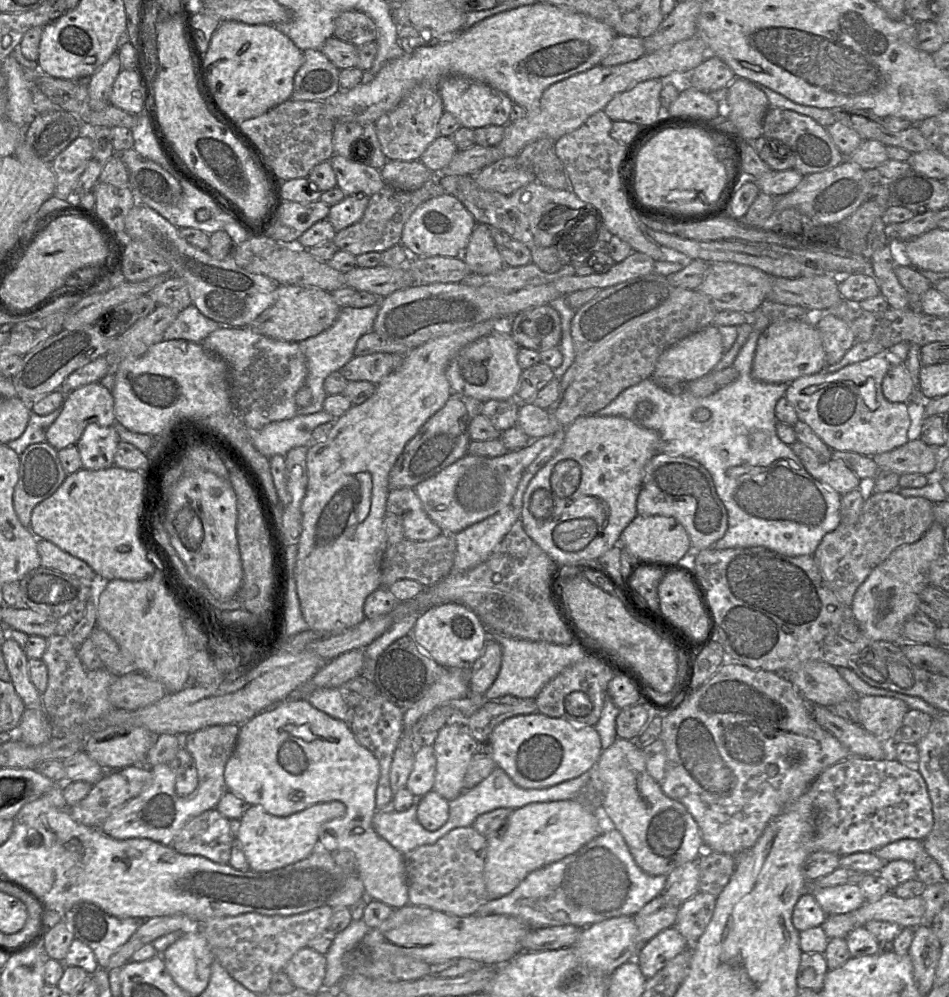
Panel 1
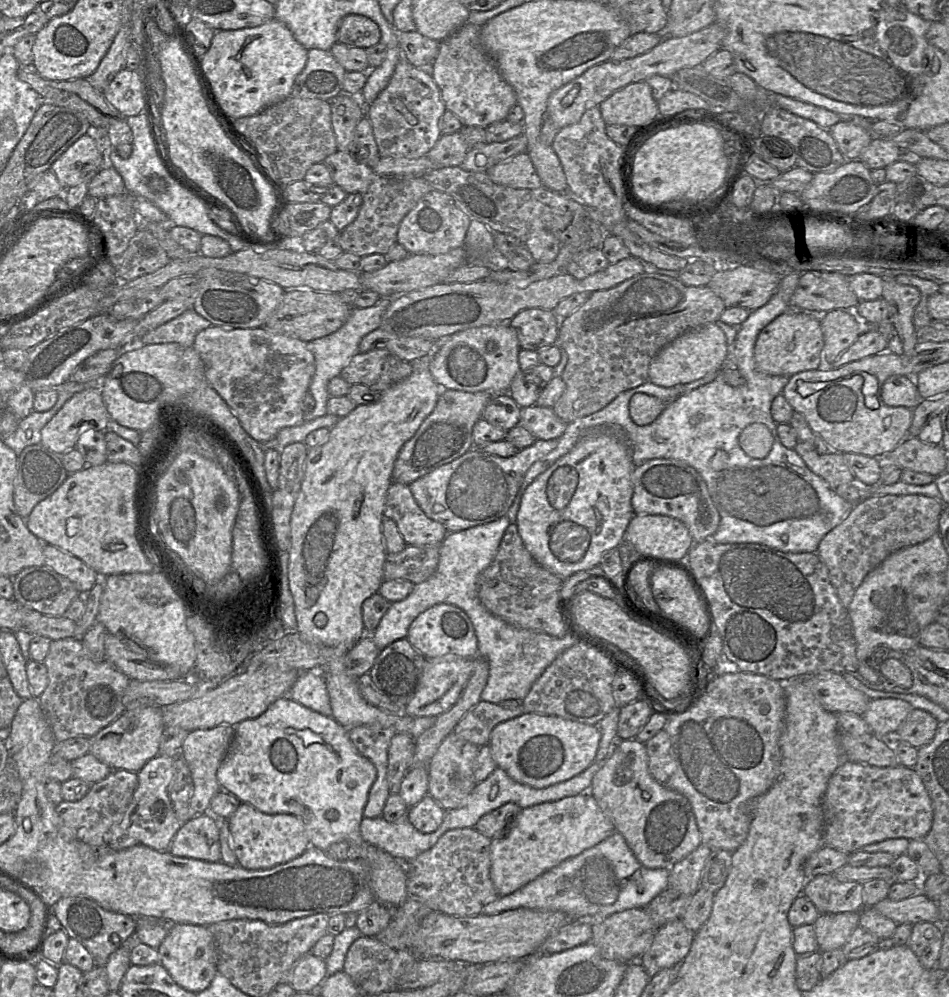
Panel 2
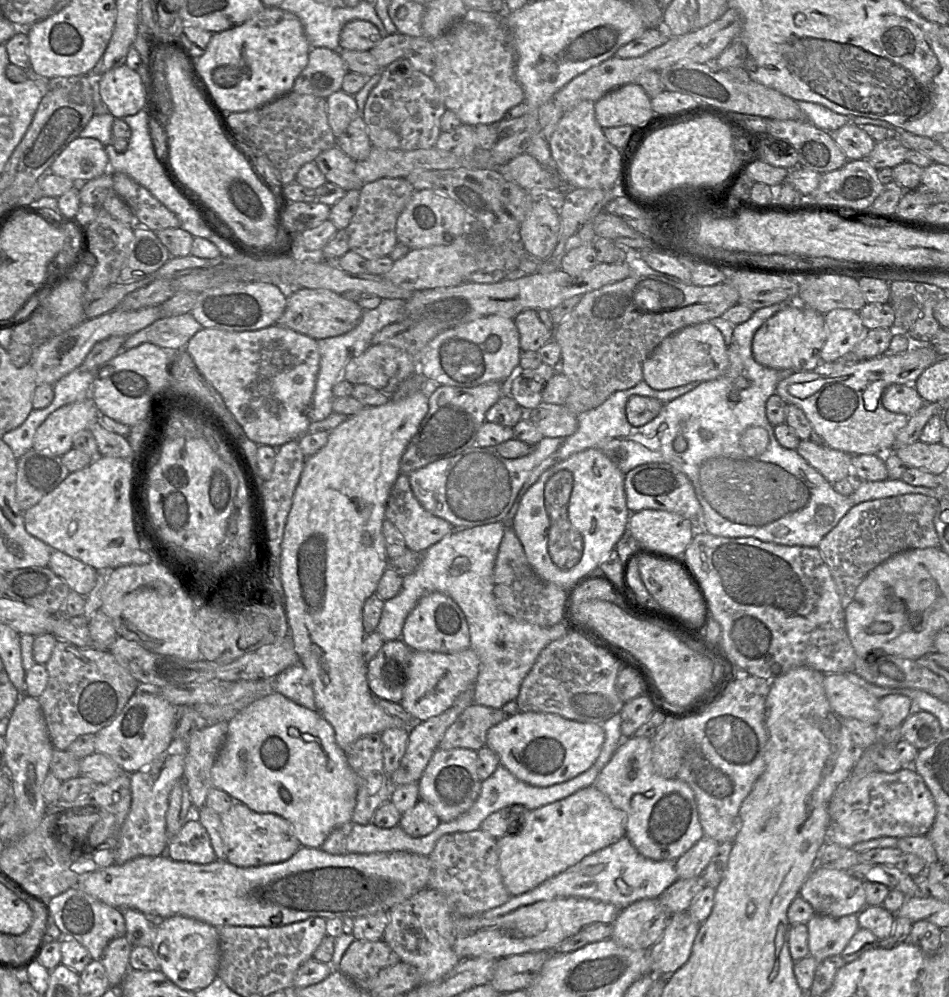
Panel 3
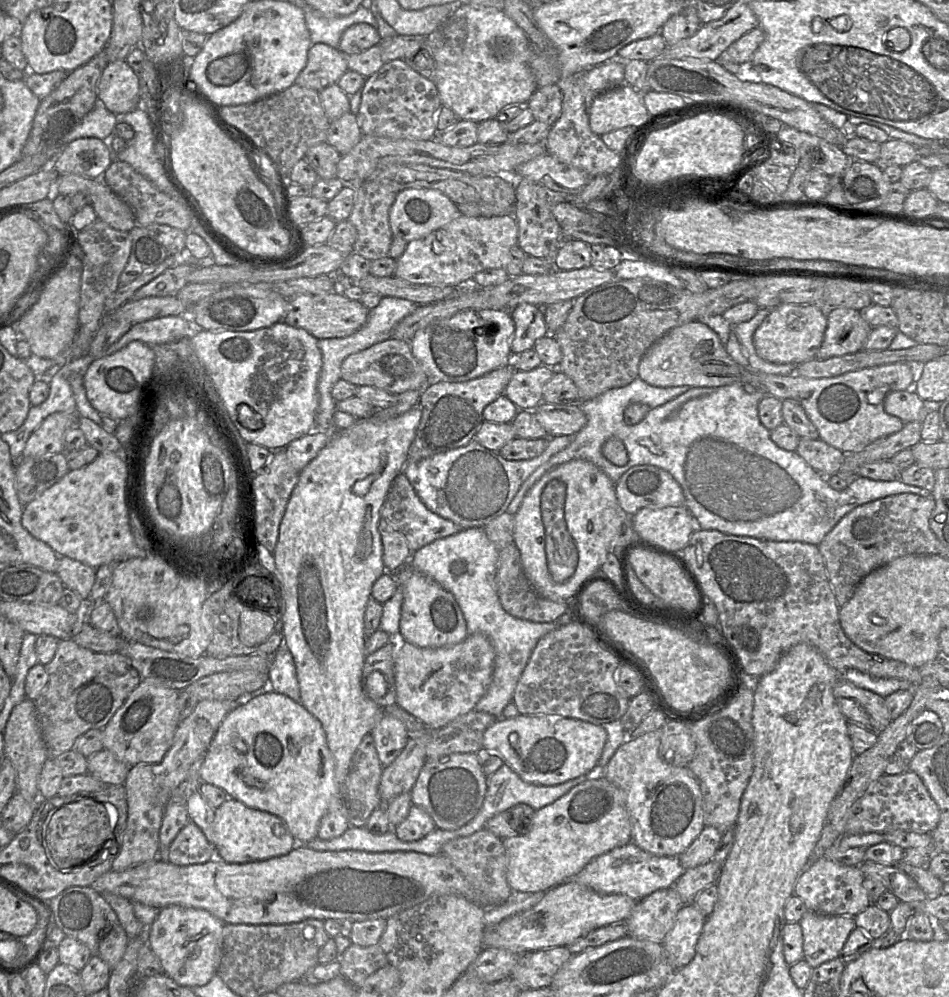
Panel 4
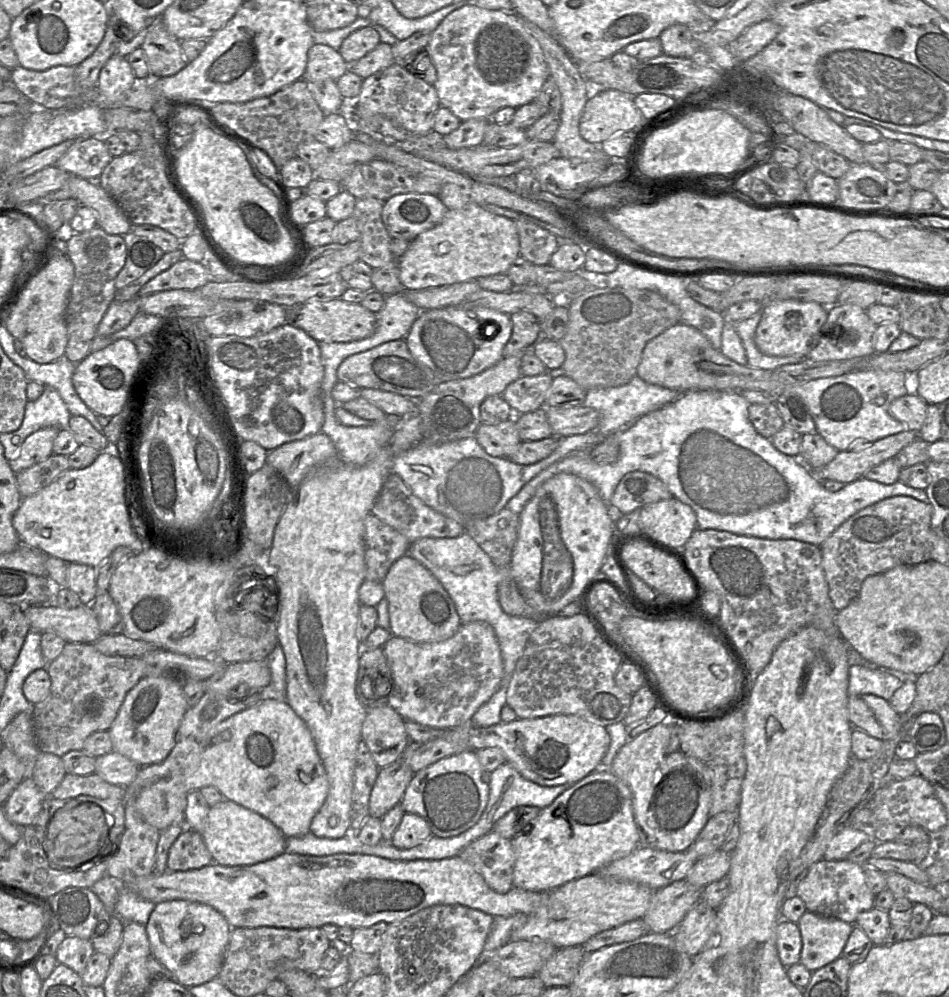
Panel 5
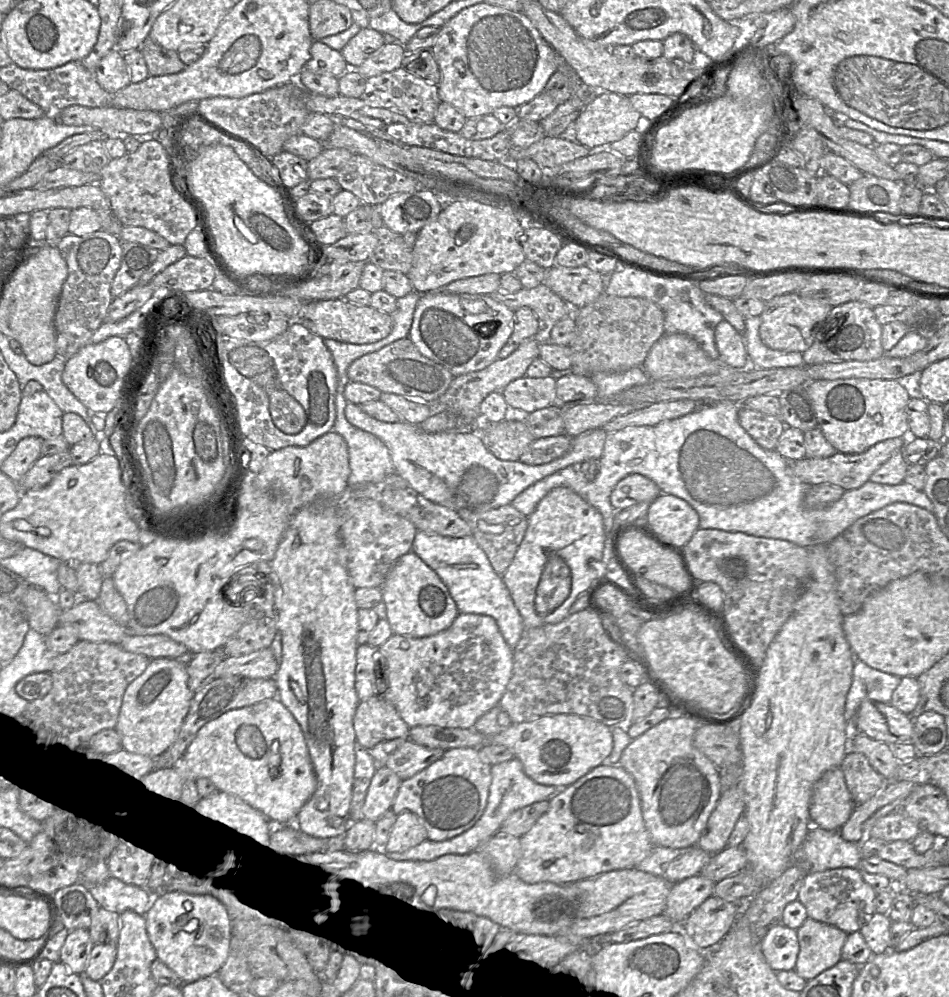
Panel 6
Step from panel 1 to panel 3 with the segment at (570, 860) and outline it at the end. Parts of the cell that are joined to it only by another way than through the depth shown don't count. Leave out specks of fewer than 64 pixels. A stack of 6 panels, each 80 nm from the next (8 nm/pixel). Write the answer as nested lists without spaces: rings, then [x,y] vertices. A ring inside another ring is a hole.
[[[624,837],[612,845],[586,856],[577,864],[546,880],[534,889],[521,895],[511,896],[506,903],[488,910],[482,916],[486,919],[494,919],[540,901],[569,897],[597,900],[623,910],[637,901],[658,898],[677,879],[675,861],[648,859],[636,850],[627,837]],[[619,879],[628,885],[628,894],[624,894],[618,888],[617,881]]]

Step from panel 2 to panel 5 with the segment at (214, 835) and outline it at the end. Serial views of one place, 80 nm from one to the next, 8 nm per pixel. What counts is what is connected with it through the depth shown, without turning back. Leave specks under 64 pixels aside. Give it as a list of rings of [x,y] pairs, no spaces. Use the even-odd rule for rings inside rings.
[[[185,827],[170,847],[167,871],[188,871],[200,869],[213,862],[200,832]]]

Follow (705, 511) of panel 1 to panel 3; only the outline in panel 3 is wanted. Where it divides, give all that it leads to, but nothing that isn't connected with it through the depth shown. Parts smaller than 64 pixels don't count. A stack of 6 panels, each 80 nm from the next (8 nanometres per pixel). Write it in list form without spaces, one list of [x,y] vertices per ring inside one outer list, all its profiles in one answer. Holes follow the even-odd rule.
[[[647,463],[625,474],[626,505],[631,513],[642,510],[662,510],[689,519],[697,529],[703,528],[703,510],[689,478],[667,463]]]

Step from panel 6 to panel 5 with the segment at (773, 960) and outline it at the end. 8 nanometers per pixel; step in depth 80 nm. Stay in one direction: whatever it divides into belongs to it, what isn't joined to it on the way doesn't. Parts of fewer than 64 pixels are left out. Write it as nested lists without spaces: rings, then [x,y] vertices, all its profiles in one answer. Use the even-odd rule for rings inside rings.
[[[781,919],[776,929],[776,947],[783,966],[800,962],[802,937],[797,923]]]

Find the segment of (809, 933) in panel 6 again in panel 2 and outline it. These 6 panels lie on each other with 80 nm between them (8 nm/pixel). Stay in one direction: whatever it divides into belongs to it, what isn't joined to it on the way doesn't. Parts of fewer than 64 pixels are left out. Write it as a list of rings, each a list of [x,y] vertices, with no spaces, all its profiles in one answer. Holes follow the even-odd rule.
[[[859,912],[820,913],[813,923],[819,951],[842,948],[858,926]]]

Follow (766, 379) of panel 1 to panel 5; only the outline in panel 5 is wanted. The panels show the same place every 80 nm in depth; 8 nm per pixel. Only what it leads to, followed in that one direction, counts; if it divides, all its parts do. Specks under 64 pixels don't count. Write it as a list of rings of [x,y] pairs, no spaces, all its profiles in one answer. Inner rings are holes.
[[[768,300],[762,307],[762,317],[755,331],[757,348],[769,356],[808,356],[816,346],[820,330],[828,317],[828,308],[817,302]]]

